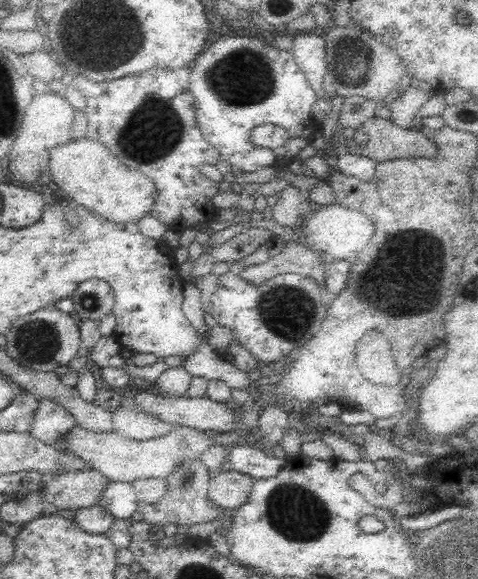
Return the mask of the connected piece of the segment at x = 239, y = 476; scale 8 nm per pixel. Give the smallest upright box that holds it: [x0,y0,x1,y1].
[208,471,255,515]

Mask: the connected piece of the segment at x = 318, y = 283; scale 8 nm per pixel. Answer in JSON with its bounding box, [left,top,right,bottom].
[240,240,324,292]

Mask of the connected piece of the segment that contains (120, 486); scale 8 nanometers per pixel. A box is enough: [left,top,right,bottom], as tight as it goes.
[97,482,140,522]

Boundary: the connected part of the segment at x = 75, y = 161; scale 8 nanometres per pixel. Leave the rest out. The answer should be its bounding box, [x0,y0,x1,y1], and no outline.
[48,137,158,223]

